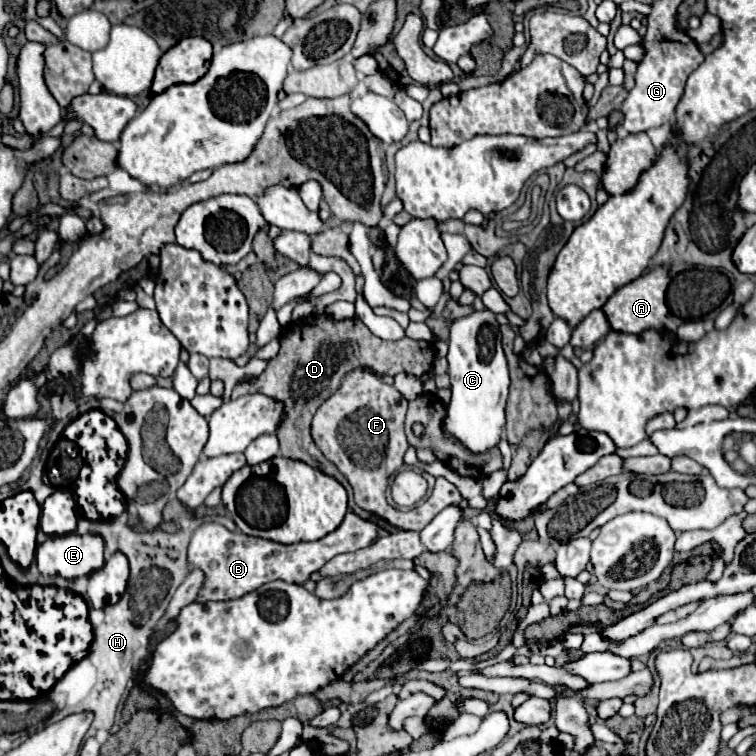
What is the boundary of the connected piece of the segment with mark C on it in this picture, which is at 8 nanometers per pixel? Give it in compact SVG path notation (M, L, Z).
M474 311L468 317L456 319L450 327L448 375L452 399L446 407L442 429L458 439L472 453L484 453L496 447L504 433L504 407L508 397L508 363L500 343L498 321L492 311Z

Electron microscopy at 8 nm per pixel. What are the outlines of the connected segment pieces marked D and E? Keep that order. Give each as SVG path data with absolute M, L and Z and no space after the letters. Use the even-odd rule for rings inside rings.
M310 315L304 319L304 323L290 323L280 341L280 351L274 359L268 361L268 367L254 379L246 381L242 385L236 385L232 391L232 399L238 399L246 393L264 393L268 397L274 397L286 405L286 419L282 421L280 429L276 431L276 437L280 441L280 451L288 459L298 459L308 463L314 469L320 469L322 473L338 479L346 491L348 491L348 507L362 519L370 519L372 513L360 509L354 503L352 487L344 479L344 475L336 469L334 463L330 463L322 451L316 447L316 443L310 437L310 421L318 407L336 393L342 379L360 367L372 367L378 373L396 375L400 371L408 371L416 377L422 373L428 373L434 361L434 349L426 341L414 341L414 339L400 339L400 341L384 341L370 333L370 329L358 319L342 319L334 321L330 315Z
M72 533L60 535L60 539L46 539L36 549L36 563L44 577L84 577L104 565L104 541L100 535L92 533Z

